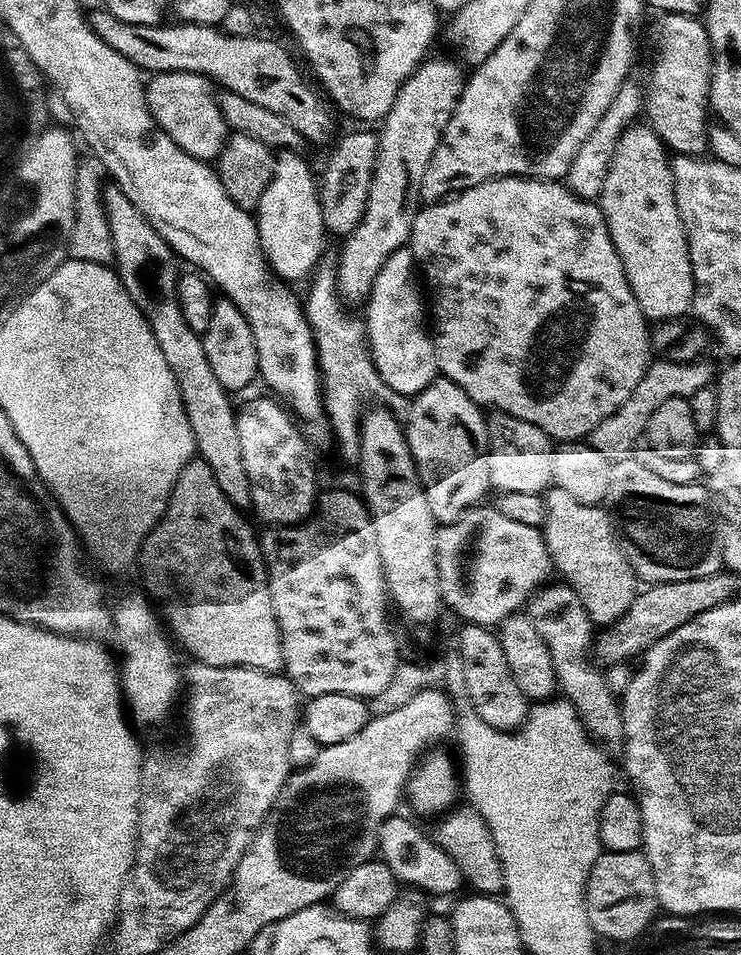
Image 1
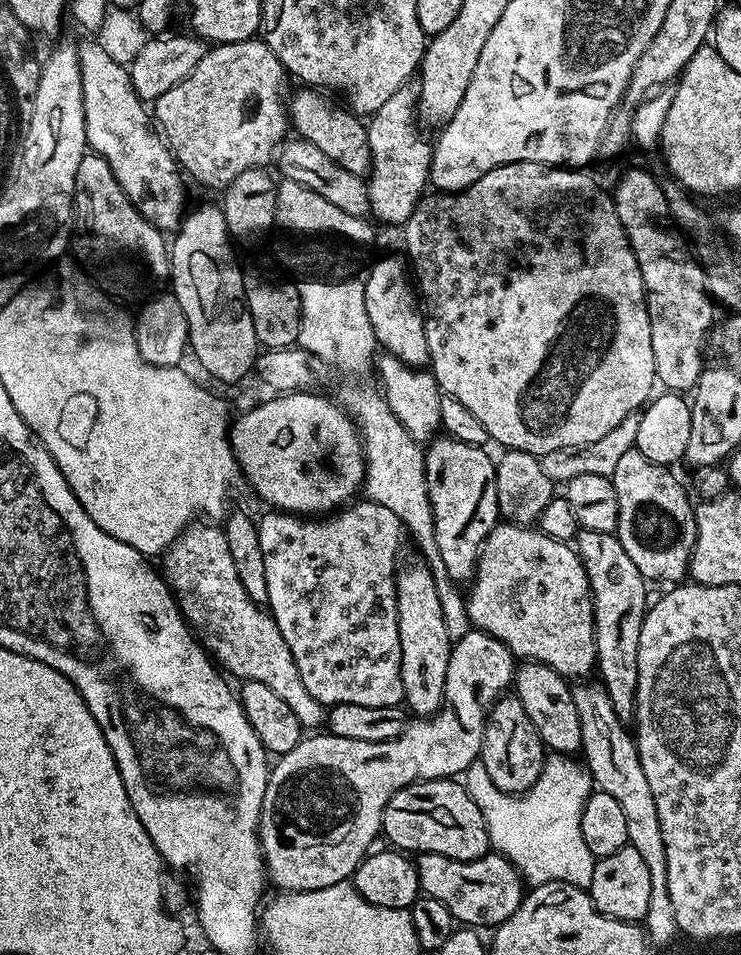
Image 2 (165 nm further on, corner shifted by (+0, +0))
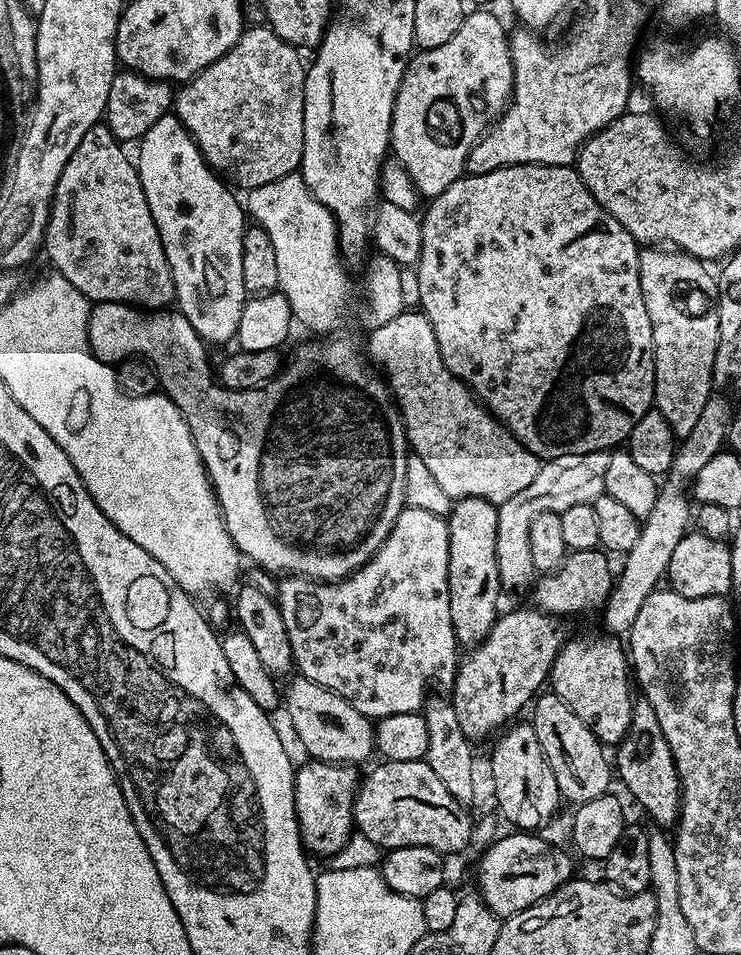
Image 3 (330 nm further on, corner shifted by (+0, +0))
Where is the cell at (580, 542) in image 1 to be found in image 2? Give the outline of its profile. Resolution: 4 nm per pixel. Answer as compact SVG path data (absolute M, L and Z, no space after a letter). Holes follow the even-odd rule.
M581 531L574 541L576 553L580 555L582 566L586 570L586 578L588 585L592 588L592 601L594 602L594 630L596 631L596 666L595 671L600 672L598 677L599 683L606 690L606 694L610 698L610 704L614 706L614 714L618 714L618 718L626 726L631 725L636 719L636 691L638 690L638 637L642 635L642 622L644 615L648 612L650 607L650 599L648 600L648 588L642 573L638 570L638 566L634 566L634 562L630 562L630 557L627 556L626 550L622 550L622 542L615 536L615 534L598 534L597 532Z

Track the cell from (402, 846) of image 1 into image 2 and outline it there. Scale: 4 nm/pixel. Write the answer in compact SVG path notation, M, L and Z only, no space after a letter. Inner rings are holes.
M421 852L414 863L420 875L420 891L430 898L438 898L461 925L495 926L506 922L518 910L526 895L526 884L519 870L499 854L489 854L477 860L455 860L442 854Z

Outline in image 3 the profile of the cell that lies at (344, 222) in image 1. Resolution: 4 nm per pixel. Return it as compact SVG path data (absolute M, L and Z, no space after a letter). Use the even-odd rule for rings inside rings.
M469 11L450 42L417 51L409 59L394 102L390 152L410 174L421 197L442 194L446 186L465 175L470 150L508 107L514 86L509 39L509 33L504 33L503 22L494 13Z

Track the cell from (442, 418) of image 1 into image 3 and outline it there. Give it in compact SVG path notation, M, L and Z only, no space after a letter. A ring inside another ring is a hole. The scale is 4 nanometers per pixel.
M462 498L455 501L452 511L447 513L450 534L450 562L448 563L448 589L450 590L450 622L454 626L457 645L467 650L481 644L490 634L500 608L502 589L498 578L498 514L497 505L482 498Z

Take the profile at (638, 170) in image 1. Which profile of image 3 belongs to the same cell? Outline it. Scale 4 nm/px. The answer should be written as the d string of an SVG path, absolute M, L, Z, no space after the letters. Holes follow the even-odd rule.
M644 246L640 248L640 281L646 314L652 323L652 353L654 353L654 408L666 418L673 437L683 438L694 430L706 402L714 395L712 375L720 341L720 285L709 265L697 256L671 246Z

